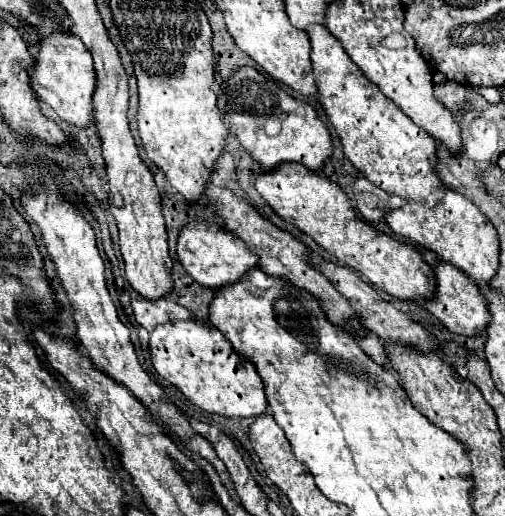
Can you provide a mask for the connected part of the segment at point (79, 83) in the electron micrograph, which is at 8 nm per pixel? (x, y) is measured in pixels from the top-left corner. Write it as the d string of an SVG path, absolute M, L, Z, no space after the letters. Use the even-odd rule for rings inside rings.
M54 32L48 38L40 40L40 54L34 66L28 70L32 78L32 88L42 102L46 102L62 122L88 128L94 124L92 94L96 90L96 72L92 66L92 54L74 34Z

